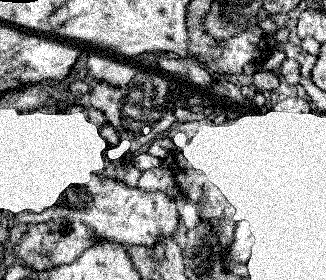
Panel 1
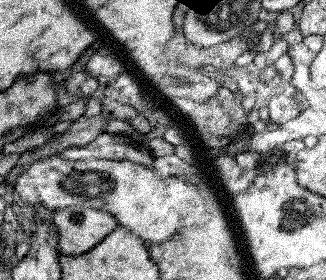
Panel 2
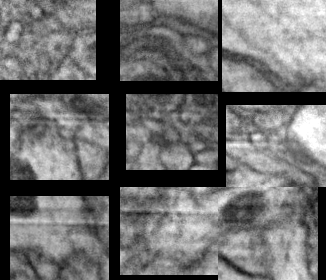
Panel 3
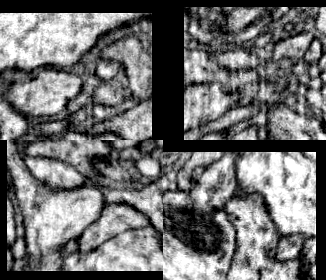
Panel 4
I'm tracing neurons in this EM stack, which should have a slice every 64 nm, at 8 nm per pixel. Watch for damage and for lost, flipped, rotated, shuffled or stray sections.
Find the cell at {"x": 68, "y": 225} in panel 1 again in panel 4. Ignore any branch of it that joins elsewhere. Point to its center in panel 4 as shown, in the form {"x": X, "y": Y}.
{"x": 117, "y": 217}

